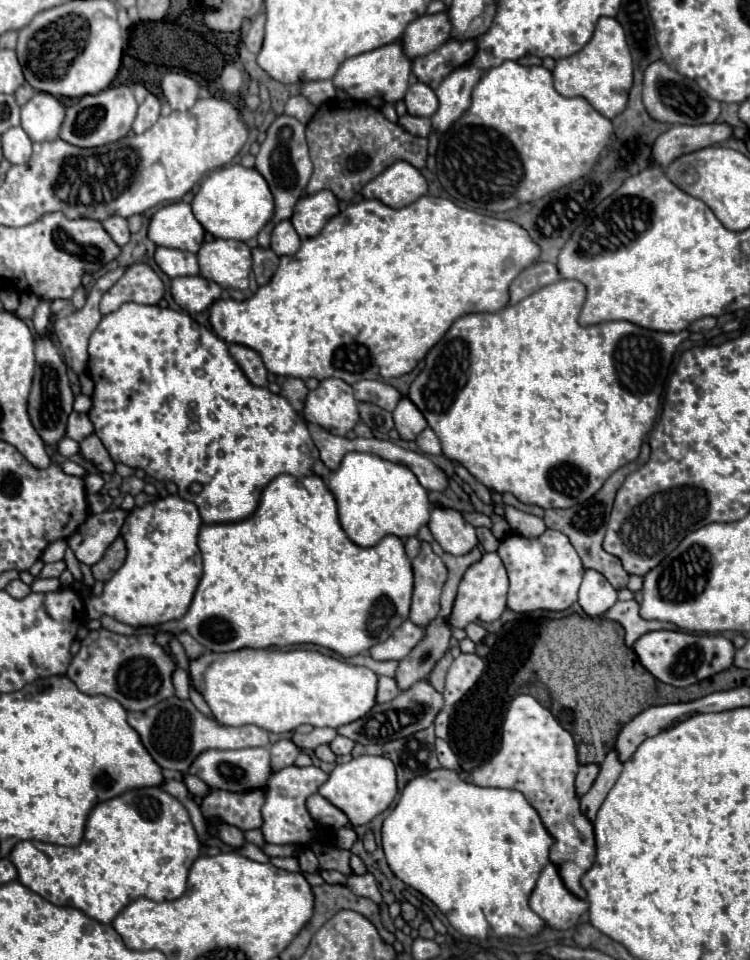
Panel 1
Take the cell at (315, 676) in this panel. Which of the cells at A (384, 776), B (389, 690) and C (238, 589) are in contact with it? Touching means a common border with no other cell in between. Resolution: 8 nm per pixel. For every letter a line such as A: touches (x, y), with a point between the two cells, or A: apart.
A: apart
B: touches (376, 689)
C: touches (237, 650)

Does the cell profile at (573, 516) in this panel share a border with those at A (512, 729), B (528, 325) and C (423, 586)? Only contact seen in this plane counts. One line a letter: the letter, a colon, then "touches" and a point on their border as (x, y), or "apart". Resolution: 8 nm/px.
A: apart
B: touches (595, 494)
C: apart

